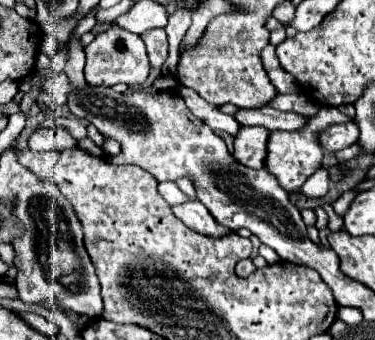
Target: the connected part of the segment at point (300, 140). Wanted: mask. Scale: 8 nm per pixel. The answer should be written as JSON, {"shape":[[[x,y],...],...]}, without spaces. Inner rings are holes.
{"shape":[[[323,106],[319,110],[319,114],[309,120],[309,128],[303,128],[301,132],[271,132],[269,142],[267,142],[267,158],[265,158],[267,172],[277,178],[277,182],[281,184],[281,188],[285,188],[285,192],[299,190],[301,184],[313,172],[317,172],[321,168],[321,164],[323,164],[323,150],[317,144],[317,132],[321,132],[321,128],[327,128],[329,124],[351,122],[351,120],[353,120],[351,116],[341,114],[337,108]]]}

